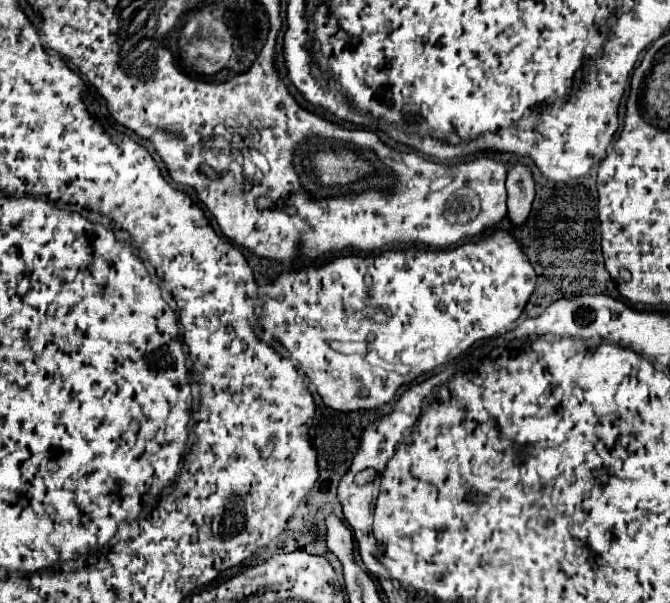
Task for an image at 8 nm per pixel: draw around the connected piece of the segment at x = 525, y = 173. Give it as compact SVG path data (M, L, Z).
M516 162L508 168L506 176L506 190L508 190L508 216L514 224L522 224L528 218L530 204L534 200L534 176L532 170Z

